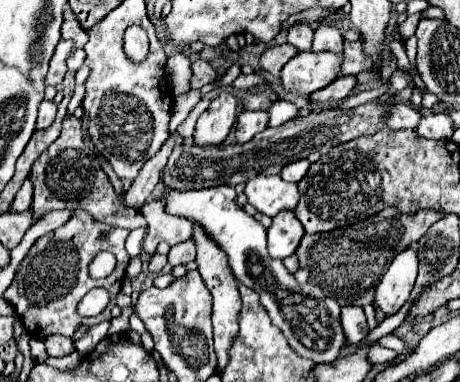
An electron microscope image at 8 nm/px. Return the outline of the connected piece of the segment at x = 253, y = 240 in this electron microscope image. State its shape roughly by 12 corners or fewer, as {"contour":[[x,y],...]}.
{"contour":[[165,187],[259,293],[299,357],[333,363],[337,301],[267,257],[267,229],[233,187]]}

